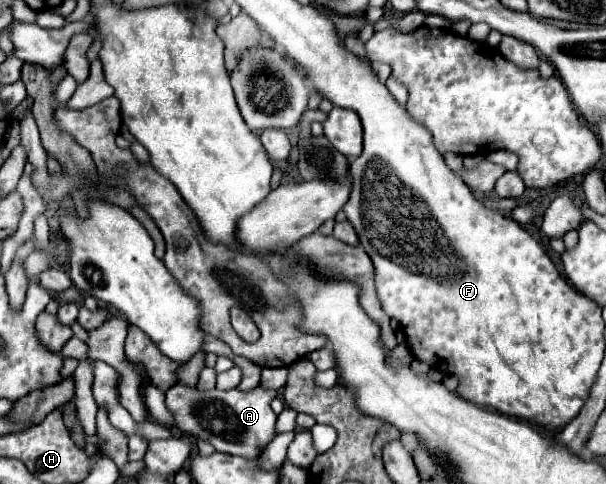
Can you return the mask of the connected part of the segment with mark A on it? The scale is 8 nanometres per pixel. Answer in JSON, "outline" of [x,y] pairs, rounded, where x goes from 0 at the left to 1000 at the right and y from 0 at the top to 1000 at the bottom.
{"outline":[[[289,793],[276,806],[272,831],[289,860],[292,884],[305,897],[318,897],[348,913],[358,934],[421,946],[454,901],[457,855],[447,847],[447,826],[454,818],[454,806],[441,806],[434,798],[421,798],[411,810],[398,810],[391,802],[375,810],[358,802],[332,810],[325,802]]]}

